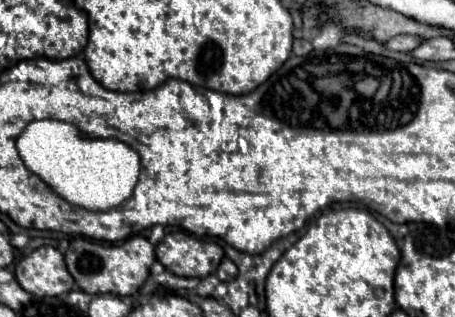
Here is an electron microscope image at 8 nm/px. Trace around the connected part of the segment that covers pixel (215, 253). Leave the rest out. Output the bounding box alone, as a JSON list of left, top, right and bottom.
[156,231,224,277]

